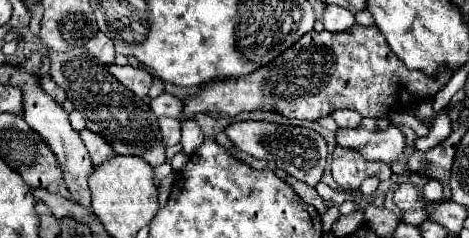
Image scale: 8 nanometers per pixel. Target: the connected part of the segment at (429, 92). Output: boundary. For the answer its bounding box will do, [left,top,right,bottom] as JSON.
[185,23,453,121]

